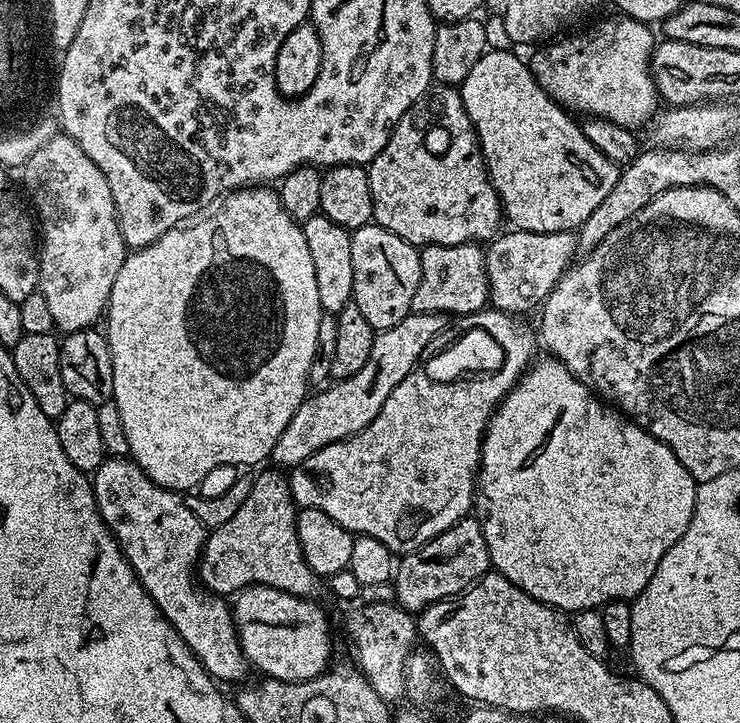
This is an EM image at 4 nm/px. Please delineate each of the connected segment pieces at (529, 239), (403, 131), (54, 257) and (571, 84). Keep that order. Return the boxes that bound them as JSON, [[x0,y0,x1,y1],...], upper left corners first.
[[484,231,578,314],[367,86,502,246],[23,134,126,333],[530,14,658,130]]

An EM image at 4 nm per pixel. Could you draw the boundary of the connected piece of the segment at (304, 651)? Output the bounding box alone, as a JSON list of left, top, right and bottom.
[234,584,332,682]

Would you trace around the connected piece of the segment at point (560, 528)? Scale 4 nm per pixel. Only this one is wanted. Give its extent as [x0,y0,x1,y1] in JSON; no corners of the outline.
[474,359,696,614]

